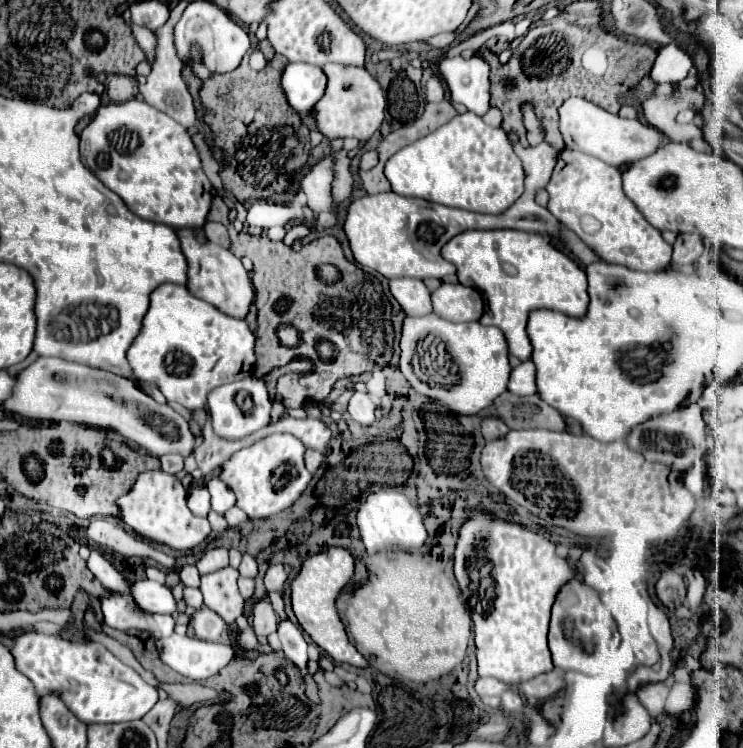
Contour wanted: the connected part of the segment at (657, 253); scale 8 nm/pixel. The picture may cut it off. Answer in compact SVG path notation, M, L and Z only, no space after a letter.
M563 149L549 181L549 211L565 223L599 257L637 271L655 271L671 263L671 245L647 225L639 209L621 189L619 169L581 151Z

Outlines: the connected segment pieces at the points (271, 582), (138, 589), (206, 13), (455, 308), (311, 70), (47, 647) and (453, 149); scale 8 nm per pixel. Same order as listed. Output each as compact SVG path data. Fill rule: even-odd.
M271 565L265 573L265 587L267 591L283 593L283 585L289 579L289 573L285 571L285 565Z
M143 579L133 583L131 587L135 603L149 613L167 613L175 615L177 613L177 601L167 585L161 585L151 579Z
M193 1L185 9L183 17L175 25L175 49L183 65L193 65L191 49L201 51L203 65L211 73L229 73L235 71L243 59L243 55L249 51L251 41L243 27L239 27L223 9L219 9L211 1Z
M443 283L431 293L433 311L447 321L479 321L485 309L483 295L461 283Z
M289 63L283 71L281 85L289 105L299 113L309 113L327 87L327 75L317 65Z
M17 633L9 637L15 667L35 685L39 695L57 693L83 723L119 723L141 719L155 703L157 689L145 683L135 669L121 663L105 645L69 641L59 635Z
M467 111L397 151L385 165L395 193L477 213L503 213L523 193L523 167L507 133Z

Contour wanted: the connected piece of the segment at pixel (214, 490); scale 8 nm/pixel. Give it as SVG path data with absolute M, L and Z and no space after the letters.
M213 477L207 483L207 489L211 493L211 509L217 513L227 513L235 505L235 493L219 477Z

